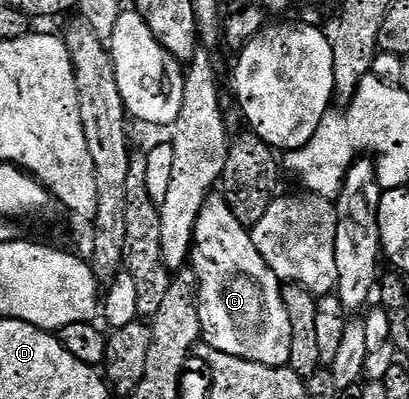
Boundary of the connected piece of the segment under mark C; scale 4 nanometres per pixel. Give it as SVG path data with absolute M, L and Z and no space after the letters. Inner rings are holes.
M207 196L196 219L189 264L197 277L196 324L200 337L216 351L264 363L277 369L289 366L292 355L292 323L284 311L282 285L261 258L251 230L241 225L225 196Z

